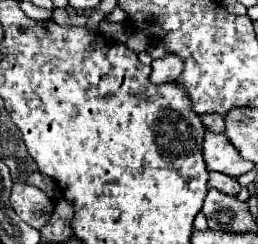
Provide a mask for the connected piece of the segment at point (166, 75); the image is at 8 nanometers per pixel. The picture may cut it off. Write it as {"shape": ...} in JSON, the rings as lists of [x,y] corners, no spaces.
{"shape":[[[164,55],[156,61],[152,61],[152,73],[150,73],[150,81],[154,84],[163,84],[176,81],[184,68],[183,61],[174,55]]]}

